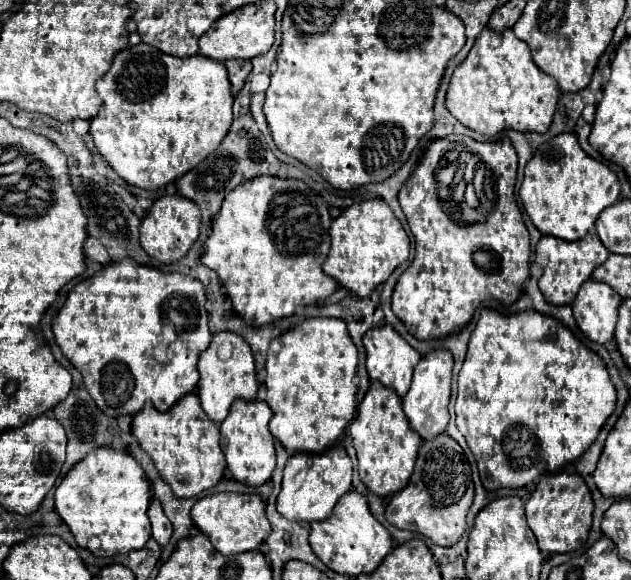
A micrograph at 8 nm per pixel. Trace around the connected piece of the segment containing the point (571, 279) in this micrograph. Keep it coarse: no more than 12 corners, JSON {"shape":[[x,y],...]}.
{"shape":[[594,232],[542,236],[534,262],[552,304],[570,304],[610,252]]}

